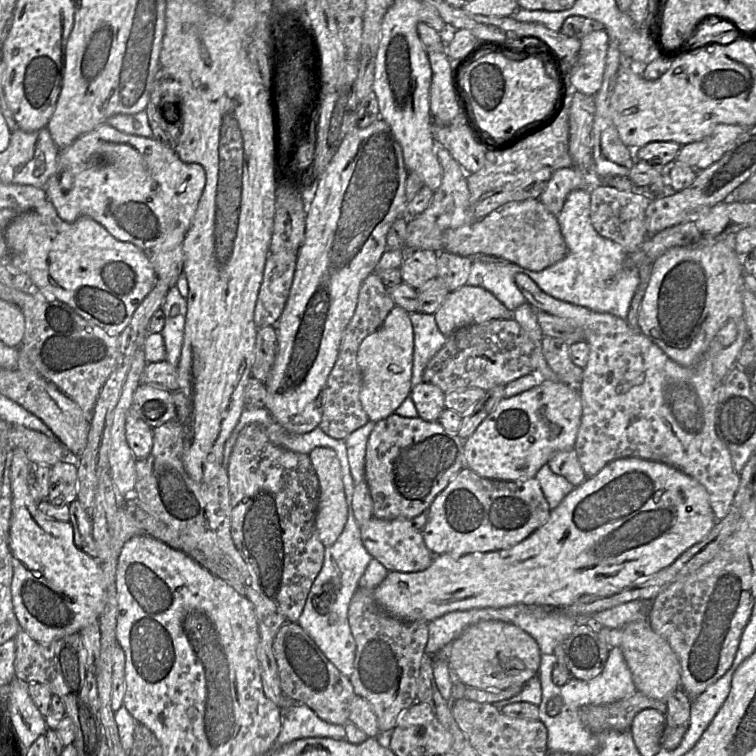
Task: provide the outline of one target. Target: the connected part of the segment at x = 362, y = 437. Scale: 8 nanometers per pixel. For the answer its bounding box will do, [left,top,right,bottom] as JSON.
[344,421,376,483]

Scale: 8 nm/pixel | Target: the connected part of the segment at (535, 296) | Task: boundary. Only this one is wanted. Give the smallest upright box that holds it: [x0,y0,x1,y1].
[515,274,740,518]

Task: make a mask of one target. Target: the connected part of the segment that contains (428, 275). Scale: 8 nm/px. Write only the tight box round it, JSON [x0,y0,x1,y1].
[400,249,438,290]

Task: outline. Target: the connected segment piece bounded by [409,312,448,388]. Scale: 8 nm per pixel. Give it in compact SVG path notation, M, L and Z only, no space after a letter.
M409 313L414 333L412 388L423 382L424 370L429 361L443 347L448 337L438 328L434 314Z

